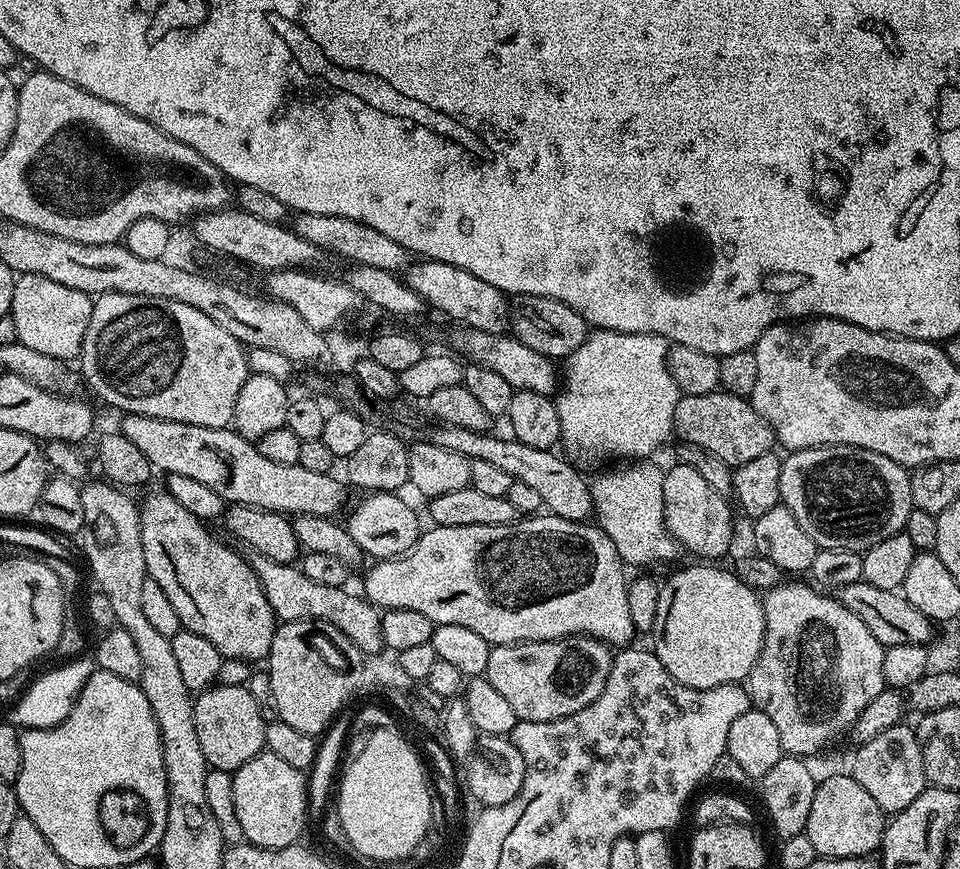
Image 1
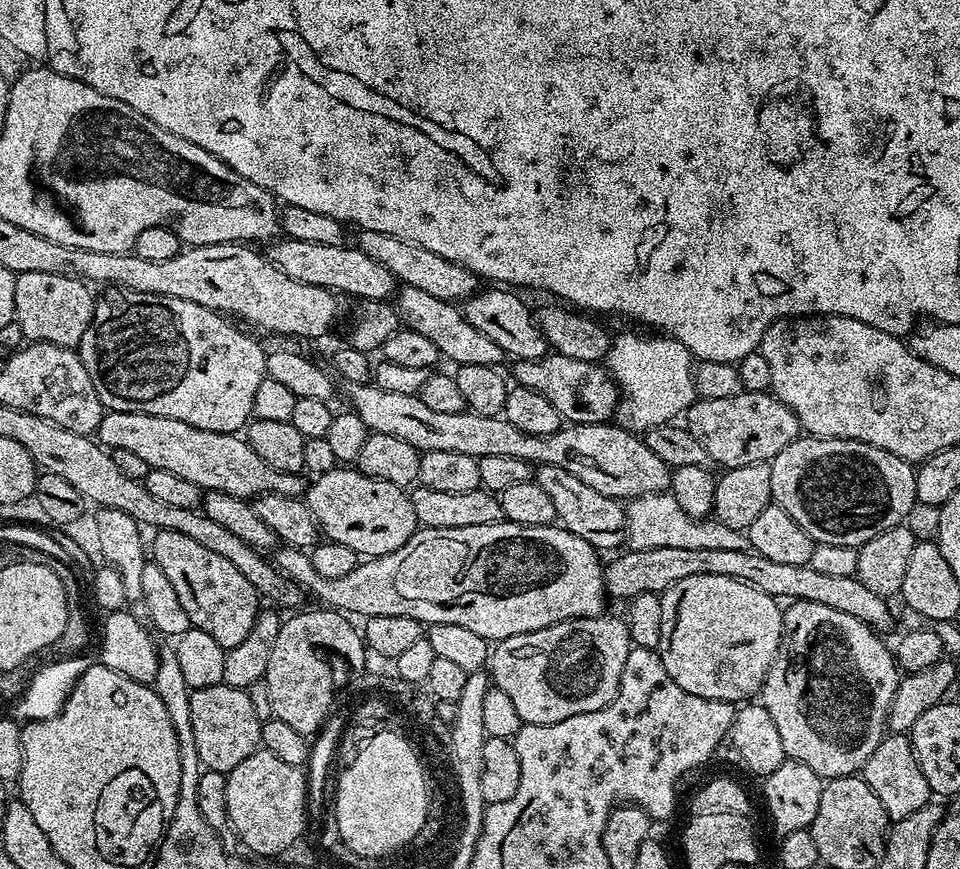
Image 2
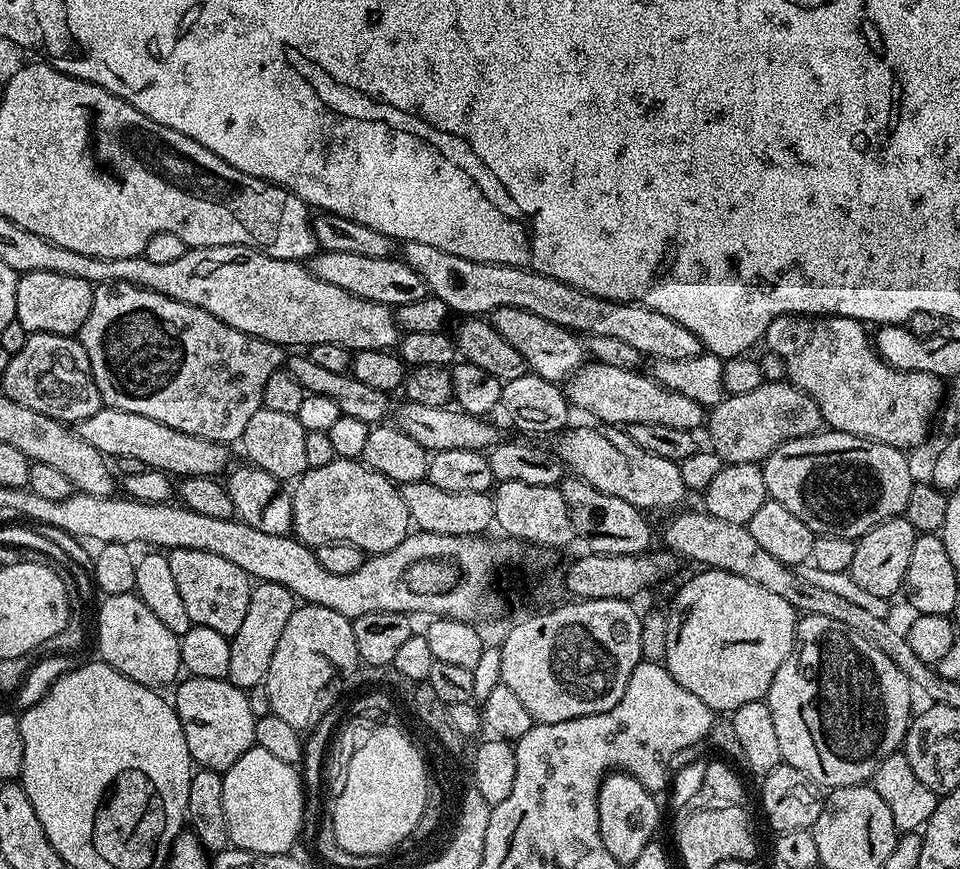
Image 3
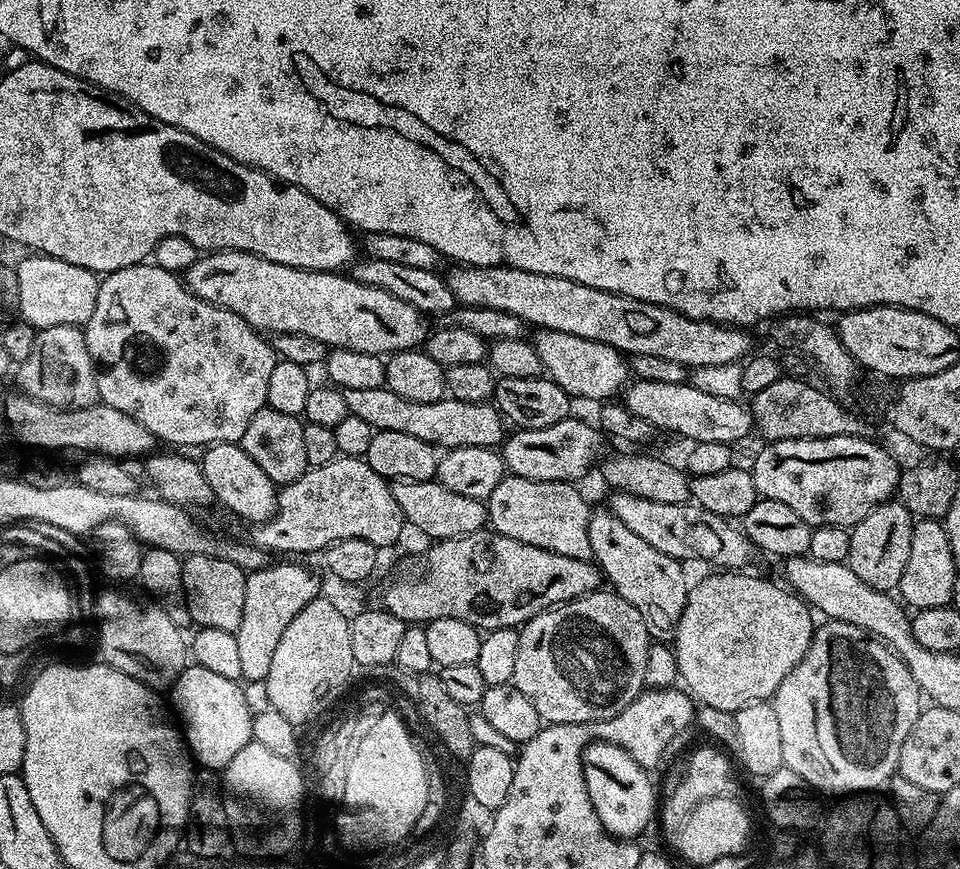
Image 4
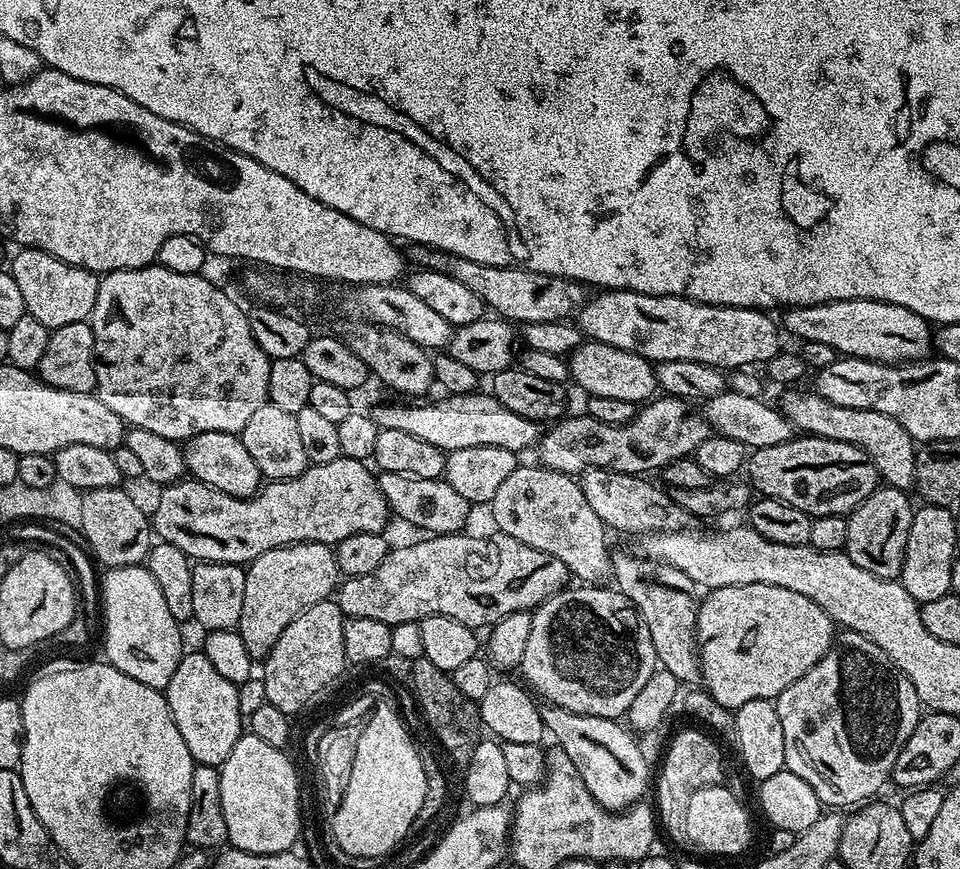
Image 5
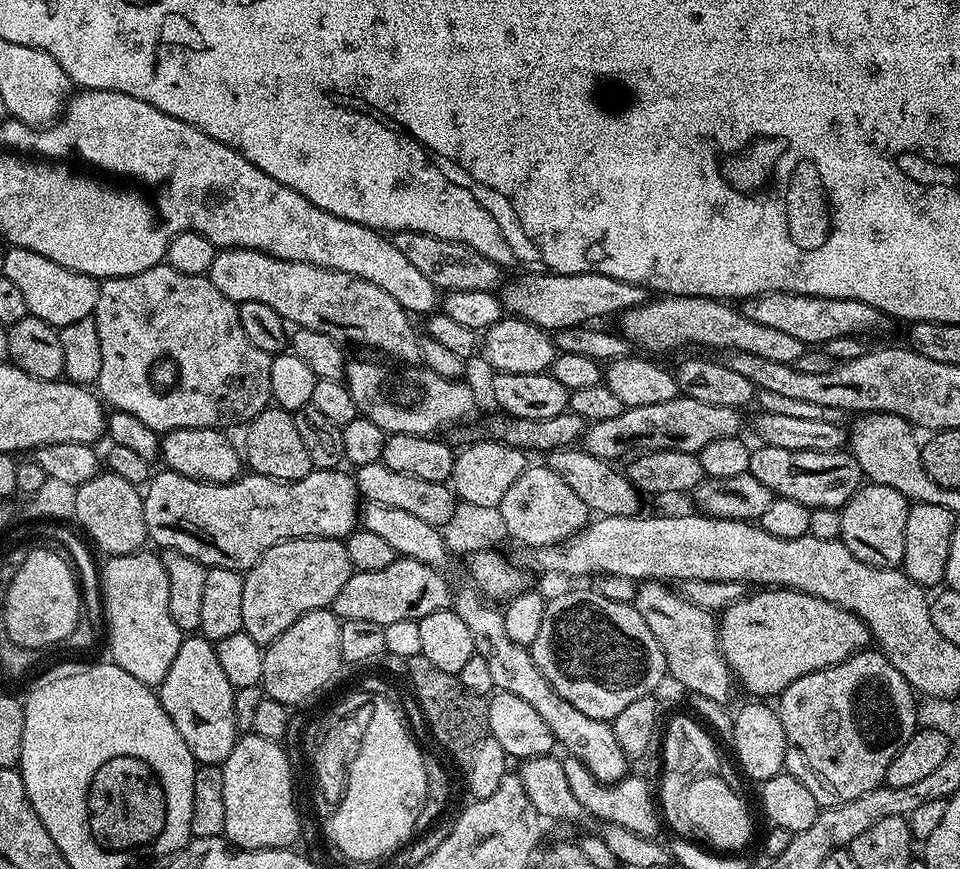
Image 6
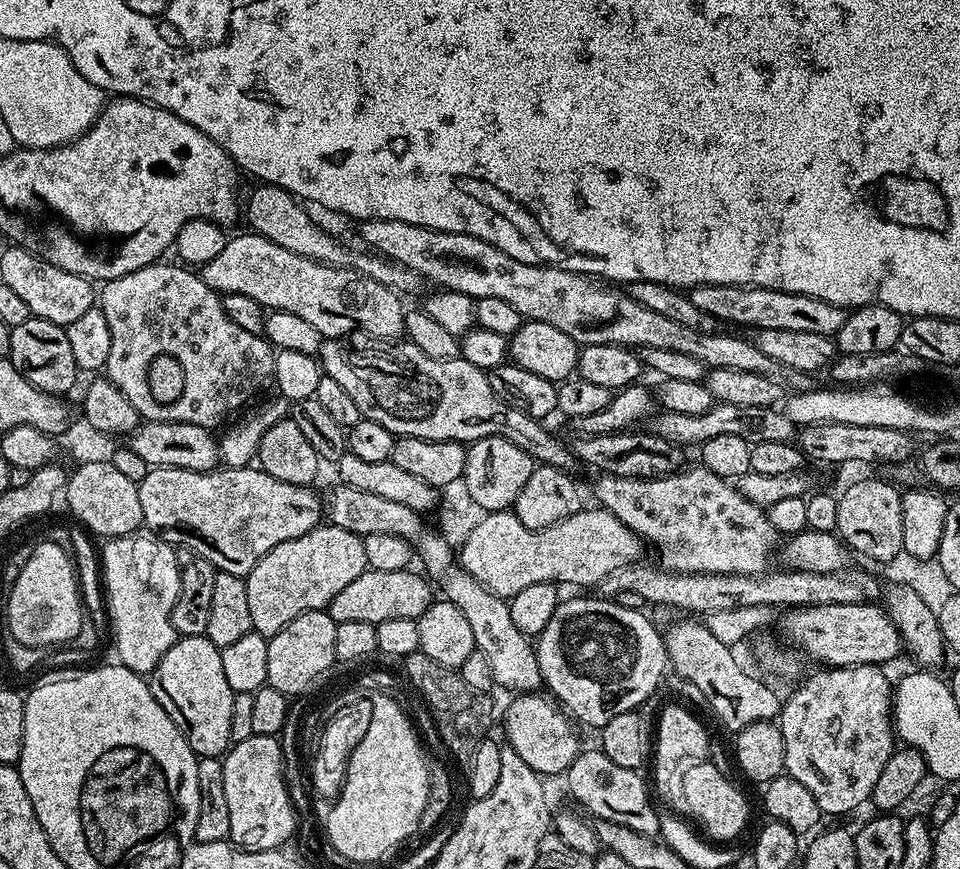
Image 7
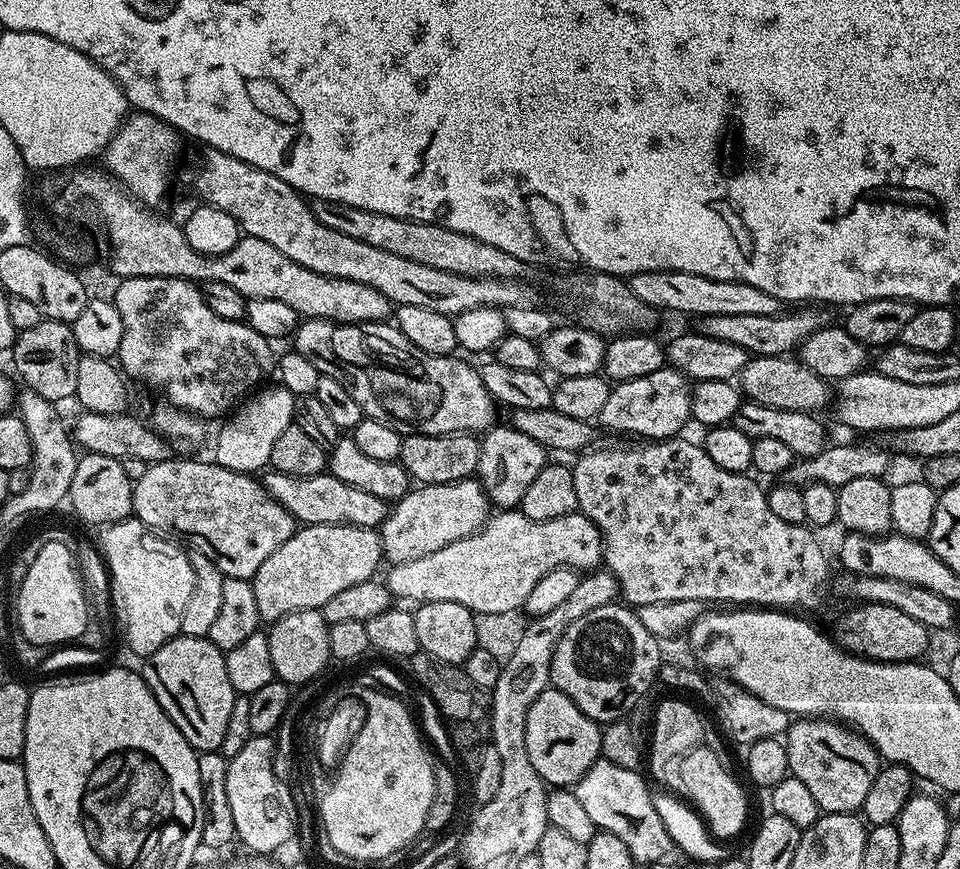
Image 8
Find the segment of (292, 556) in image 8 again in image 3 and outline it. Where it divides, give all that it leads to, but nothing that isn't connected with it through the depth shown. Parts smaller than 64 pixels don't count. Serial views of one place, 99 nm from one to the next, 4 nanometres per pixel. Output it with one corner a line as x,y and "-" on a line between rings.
257,583
250,594
250,606
246,606
246,619
238,634
230,639
230,670
226,679
236,688
245,690
264,683
270,670
270,658
274,658
274,649
278,647
278,638
282,638
282,630
286,630
286,622
290,622
290,614
298,606
292,591
286,586

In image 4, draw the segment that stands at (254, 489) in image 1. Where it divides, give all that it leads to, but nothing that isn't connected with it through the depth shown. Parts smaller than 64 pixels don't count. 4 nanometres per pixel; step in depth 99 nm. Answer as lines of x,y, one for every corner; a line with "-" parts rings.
15,394
4,404
4,416
12,427
12,432
24,444
36,448
32,450
48,450
44,448
69,448
79,454
95,454
97,456
147,457
157,447
156,437
142,426
130,414
122,414
122,410
114,410
114,406
106,403
86,406
78,410
52,408
49,404
38,402
32,396

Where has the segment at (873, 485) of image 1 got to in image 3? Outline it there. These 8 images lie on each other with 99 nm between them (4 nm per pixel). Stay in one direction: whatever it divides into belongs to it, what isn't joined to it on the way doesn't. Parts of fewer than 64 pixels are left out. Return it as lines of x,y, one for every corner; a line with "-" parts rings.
821,430
812,436
803,436
778,446
778,450
774,450
763,460
762,467
769,497
782,502
782,506
786,506
790,514
802,518
802,522
806,522
806,526
810,526
810,530
817,536
841,536
857,541
874,526
901,515
906,502
910,502
914,477
912,468
904,456
907,455
901,449
886,446
882,442
857,442
854,434

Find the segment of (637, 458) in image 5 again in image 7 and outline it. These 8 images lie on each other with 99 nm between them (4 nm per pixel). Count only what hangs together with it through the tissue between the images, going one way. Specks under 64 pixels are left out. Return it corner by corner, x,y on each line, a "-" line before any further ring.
719,402
713,403
706,414
678,414
677,412
657,411
650,420
652,435
662,438
671,444
681,446
699,446
718,434
735,434
747,444
762,442
789,443
797,435
798,425
786,418
786,414
776,406
730,406

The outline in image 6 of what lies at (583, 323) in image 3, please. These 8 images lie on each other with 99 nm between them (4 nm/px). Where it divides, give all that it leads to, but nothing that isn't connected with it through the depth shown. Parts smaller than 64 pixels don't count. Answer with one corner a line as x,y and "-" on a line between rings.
664,294
659,298
649,299
647,304
619,313
619,320
618,328
625,339
637,349
648,354
672,352
675,348
686,347
687,344
697,344
700,348
717,348
721,354
749,352
758,354
761,358
770,358
774,362
795,364
796,359
806,350
806,345
798,342
798,338
793,338
783,330
774,330
771,326
762,326
758,322
753,322
751,318
746,318
746,314
740,312
739,307
723,300
712,300
709,296
669,296

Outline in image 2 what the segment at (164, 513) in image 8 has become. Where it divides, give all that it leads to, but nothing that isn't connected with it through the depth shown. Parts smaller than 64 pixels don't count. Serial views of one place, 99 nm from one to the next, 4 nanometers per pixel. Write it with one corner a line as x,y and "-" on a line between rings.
337,466
307,485
306,503
327,539
350,546
357,557
388,556
416,533
411,495
394,482
370,478
352,466

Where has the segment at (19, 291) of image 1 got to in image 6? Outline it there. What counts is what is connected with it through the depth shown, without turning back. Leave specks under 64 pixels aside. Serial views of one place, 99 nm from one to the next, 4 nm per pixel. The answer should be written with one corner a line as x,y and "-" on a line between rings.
15,246
7,250
9,252
4,256
2,275
10,278
14,286
18,286
18,291
21,292
28,307
28,315
42,318
42,322
59,330
74,322
82,322
82,318
95,313
101,285
101,281
96,277
75,272
66,266
58,266
58,262
50,262
50,258
34,254
34,250

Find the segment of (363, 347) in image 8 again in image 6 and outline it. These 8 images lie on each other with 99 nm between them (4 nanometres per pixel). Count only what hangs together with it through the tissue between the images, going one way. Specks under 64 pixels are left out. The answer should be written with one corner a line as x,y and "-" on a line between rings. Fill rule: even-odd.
349,359
344,366
344,380
354,398
357,413
370,418
370,422
374,422
374,426
378,426
385,434
401,432
430,436
439,433
439,428
448,428
451,424
466,419
476,408
476,396
472,393
471,386
464,384
463,379
447,380
442,378
442,374
434,374
434,370
423,366
396,366
391,372
386,365
375,364
372,360
-
573,446
571,448
555,448
553,452
547,453
546,467
554,470
582,502
586,502
589,513
600,516
635,516
641,511
640,499
642,493
639,488
635,488
632,481
628,479
619,467
613,466
609,461
602,458
594,458
583,447

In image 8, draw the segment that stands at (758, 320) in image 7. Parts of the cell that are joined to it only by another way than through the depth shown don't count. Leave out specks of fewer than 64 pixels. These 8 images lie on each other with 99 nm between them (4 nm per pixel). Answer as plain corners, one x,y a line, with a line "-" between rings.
646,270
627,277
629,290
646,306
664,312
681,312
684,316
699,318
714,314
774,314
782,311
782,301
758,286
750,286
737,280
702,278
702,274
686,274
674,270

